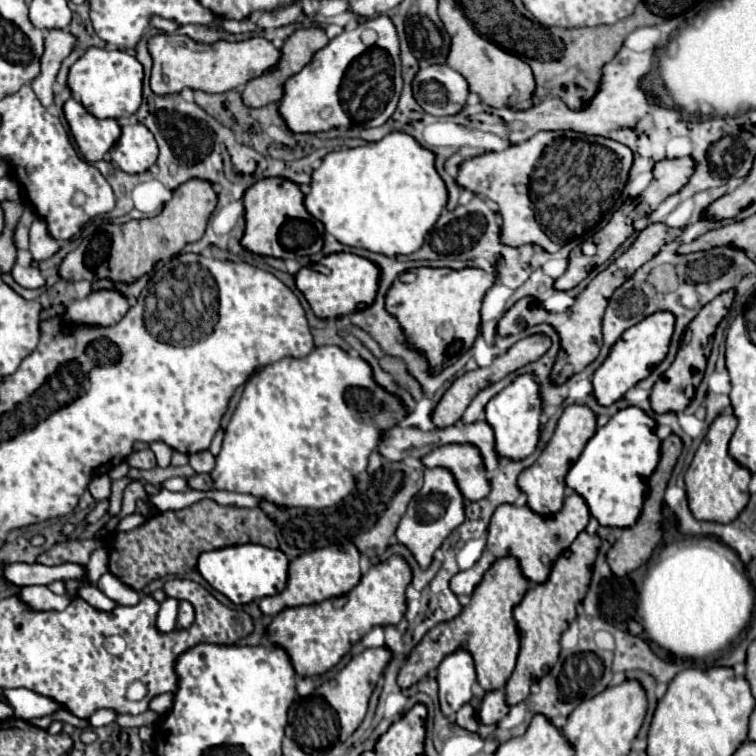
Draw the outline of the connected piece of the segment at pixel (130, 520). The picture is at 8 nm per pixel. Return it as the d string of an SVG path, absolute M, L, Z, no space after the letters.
M133 513L133 515L129 515L120 521L117 530L129 531L139 527L143 521L145 521L145 517L143 517L143 515L139 515L139 513Z

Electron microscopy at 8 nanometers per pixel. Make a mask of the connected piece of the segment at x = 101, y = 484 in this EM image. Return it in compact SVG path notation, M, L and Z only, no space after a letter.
M99 475L89 483L89 493L99 501L111 495L111 479L107 475Z

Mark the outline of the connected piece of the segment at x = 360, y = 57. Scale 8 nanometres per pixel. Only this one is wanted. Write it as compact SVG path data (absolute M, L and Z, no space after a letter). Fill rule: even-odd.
M379 15L377 19L365 21L357 25L353 31L343 31L335 39L331 39L323 49L319 49L313 59L293 77L289 77L283 85L283 97L279 101L279 115L283 117L285 125L293 133L321 133L329 129L347 131L349 127L363 127L373 129L383 125L395 111L399 93L403 87L401 79L401 61L399 61L399 41L395 27L387 15ZM371 29L375 31L377 39L373 45L363 43L363 33Z

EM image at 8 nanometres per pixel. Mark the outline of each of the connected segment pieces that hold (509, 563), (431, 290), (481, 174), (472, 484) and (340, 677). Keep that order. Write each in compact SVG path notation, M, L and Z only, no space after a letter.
M503 557L491 565L491 569L483 575L481 583L475 587L471 595L471 603L463 607L461 615L451 621L439 623L433 627L421 643L411 651L405 665L399 671L397 683L401 689L409 689L419 679L423 679L431 669L437 669L445 655L465 649L473 655L477 665L477 681L485 691L505 687L511 677L519 653L519 631L513 619L513 607L523 599L529 589L529 581L523 577L519 563L515 557Z
M415 269L417 279L413 283L401 283L399 279L393 283L393 287L385 295L385 309L389 315L393 315L401 327L401 333L405 335L407 347L421 351L433 373L441 371L441 365L445 361L447 345L453 341L461 341L463 351L467 351L479 329L479 309L481 301L487 293L487 289L493 287L495 275L485 273L483 269Z
M539 131L521 145L513 145L497 153L483 153L479 157L471 157L459 167L457 185L471 193L491 197L491 201L499 205L499 215L503 219L499 241L503 245L537 245L549 253L555 251L555 241L547 241L547 237L543 237L543 229L535 225L535 209L531 209L531 197L527 197L527 177L531 177L531 169L535 169L535 161L539 161L543 145L547 145L547 141L555 141L555 137L559 137L559 131Z
M443 445L421 459L423 467L447 469L467 501L479 501L489 493L485 467L475 445Z
M379 647L379 649L365 649L363 653L355 655L337 675L335 679L327 681L325 685L321 685L315 695L319 695L327 705L333 707L333 711L337 713L339 717L339 737L337 741L345 741L363 721L365 717L365 711L367 711L367 703L369 703L369 697L375 689L375 683L379 679L379 675L383 673L385 665L389 663L391 659L391 653L387 653L385 647Z

